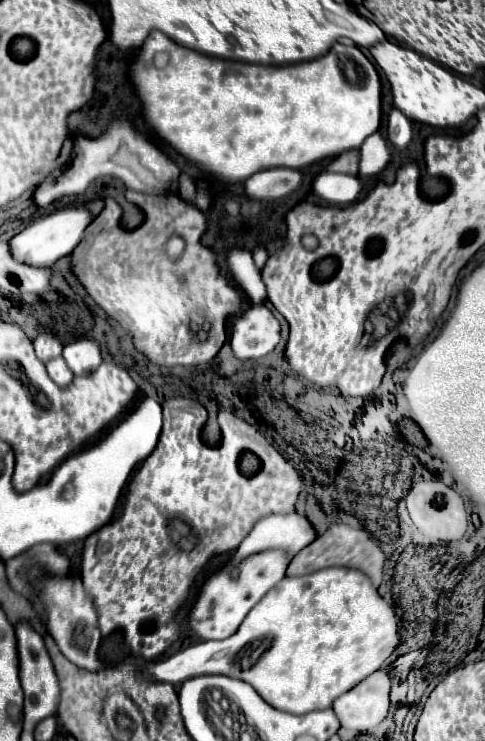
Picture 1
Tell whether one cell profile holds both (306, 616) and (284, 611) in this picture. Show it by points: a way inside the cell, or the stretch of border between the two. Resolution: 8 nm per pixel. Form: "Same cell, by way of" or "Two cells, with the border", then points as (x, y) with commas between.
Same cell, by way of (283, 619)

